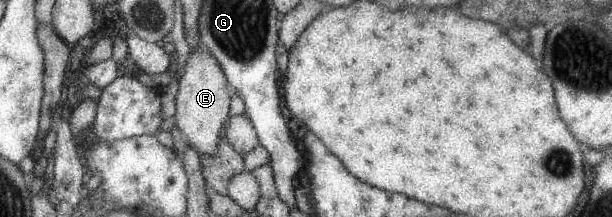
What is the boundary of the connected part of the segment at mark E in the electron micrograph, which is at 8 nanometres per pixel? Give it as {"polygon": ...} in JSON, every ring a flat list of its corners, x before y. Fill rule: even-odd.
{"polygon":[[200,47,191,48,181,77,177,79,175,97,175,127,185,136,189,147,198,154,215,155,219,147,219,131,229,110,229,85,216,59]]}

